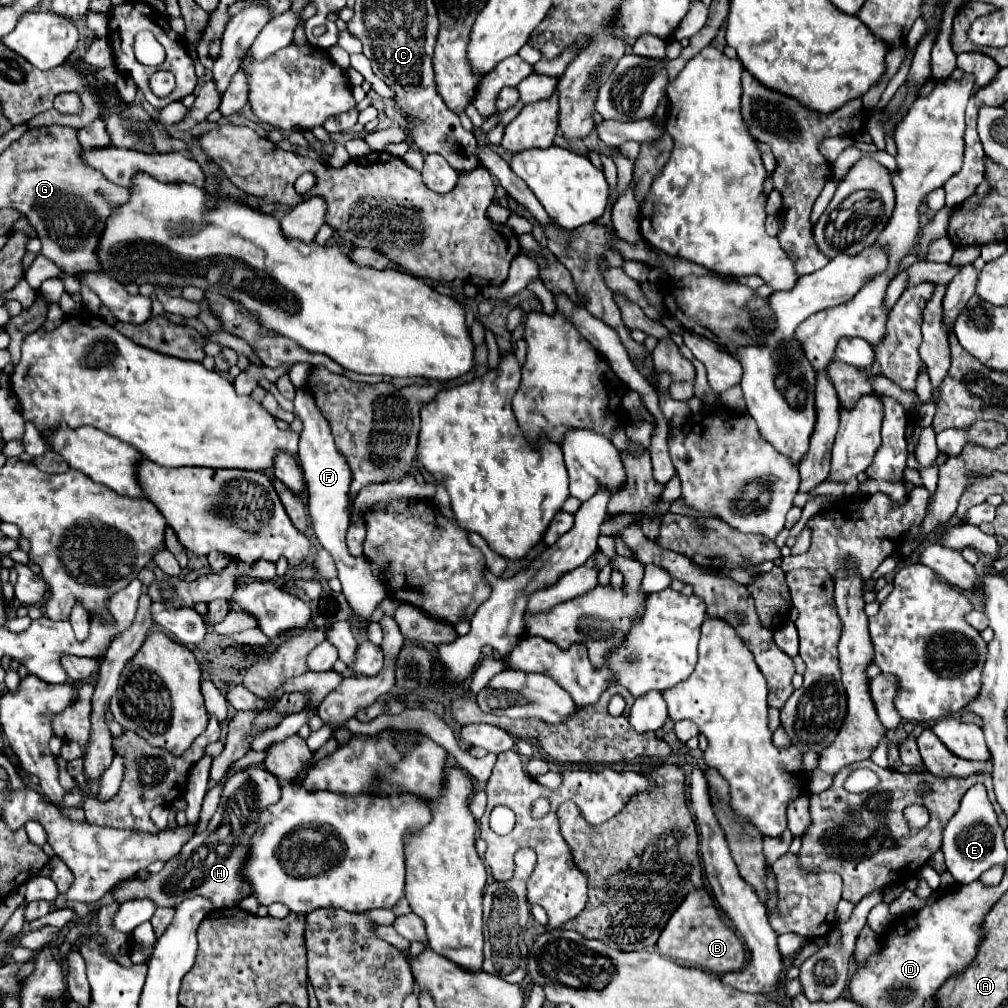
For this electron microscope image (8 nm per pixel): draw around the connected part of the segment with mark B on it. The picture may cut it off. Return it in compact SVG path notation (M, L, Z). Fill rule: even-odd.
M701 886L697 890L691 890L681 906L673 912L669 918L665 930L661 932L661 938L657 942L657 950L679 964L687 966L697 966L703 970L709 970L717 976L727 974L727 972L737 972L743 970L747 962L747 950L741 938L735 934L735 930L727 928L725 922L719 918L717 908L713 904L711 894Z

